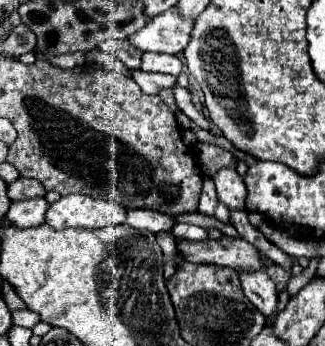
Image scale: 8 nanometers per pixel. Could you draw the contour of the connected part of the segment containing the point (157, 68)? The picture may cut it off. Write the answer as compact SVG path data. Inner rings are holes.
M144 52L142 54L142 66L144 72L164 72L164 74L180 74L184 64L174 54L156 54L156 52Z

